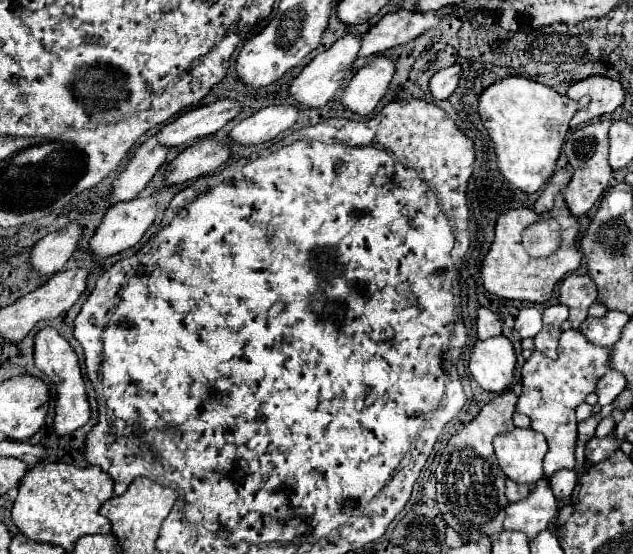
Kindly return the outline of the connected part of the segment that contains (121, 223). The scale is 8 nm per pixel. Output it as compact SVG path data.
M155 195L115 203L107 209L103 223L97 227L91 239L91 251L95 255L109 257L131 249L151 227L155 213Z

